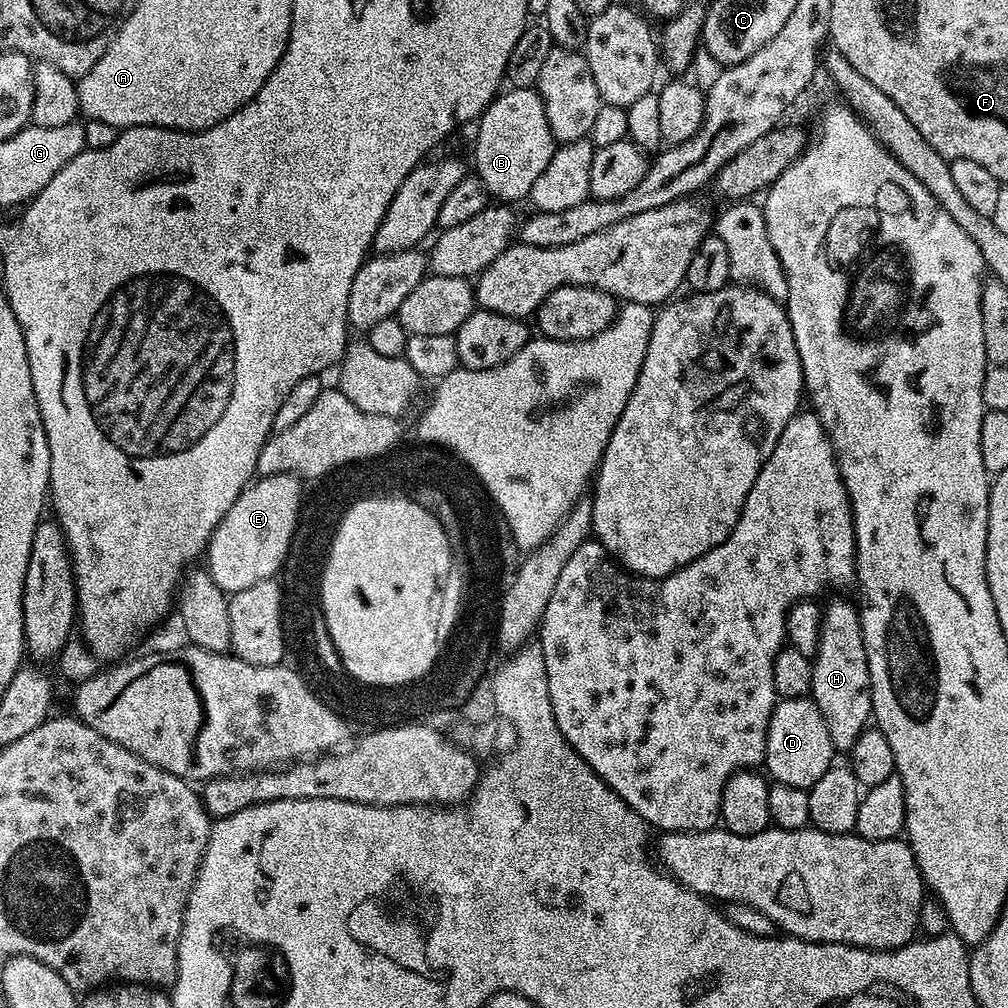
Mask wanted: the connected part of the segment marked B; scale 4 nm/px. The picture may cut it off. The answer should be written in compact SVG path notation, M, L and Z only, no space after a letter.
M509 87L501 91L482 113L475 128L476 149L472 152L476 159L474 175L482 178L482 186L486 186L493 201L523 201L530 194L530 186L534 186L538 174L550 166L550 158L558 147L550 122L546 122L540 93L535 88Z

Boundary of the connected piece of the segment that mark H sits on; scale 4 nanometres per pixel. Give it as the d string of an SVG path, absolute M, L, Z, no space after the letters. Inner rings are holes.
M832 600L820 617L820 641L812 660L810 699L818 706L830 733L830 742L837 753L851 753L854 742L869 727L872 715L872 683L870 666L860 633L860 614L855 603Z

